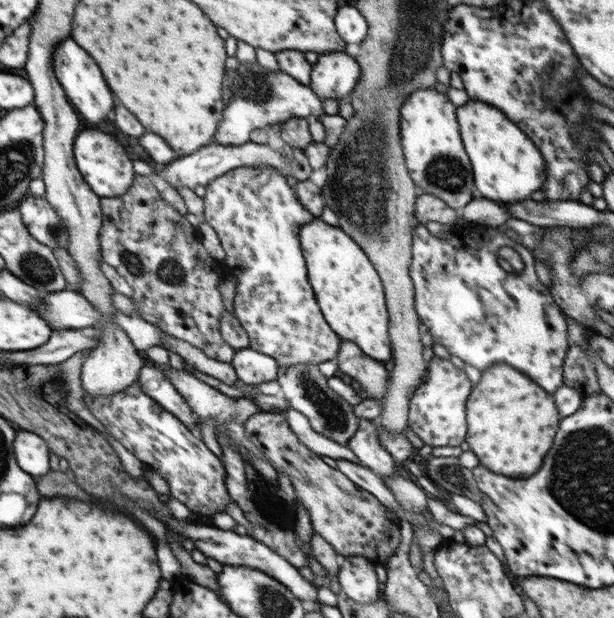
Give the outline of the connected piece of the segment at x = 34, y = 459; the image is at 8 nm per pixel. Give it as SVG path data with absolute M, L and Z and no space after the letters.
M28 430L17 433L16 461L26 473L45 476L49 472L49 449L39 434Z

